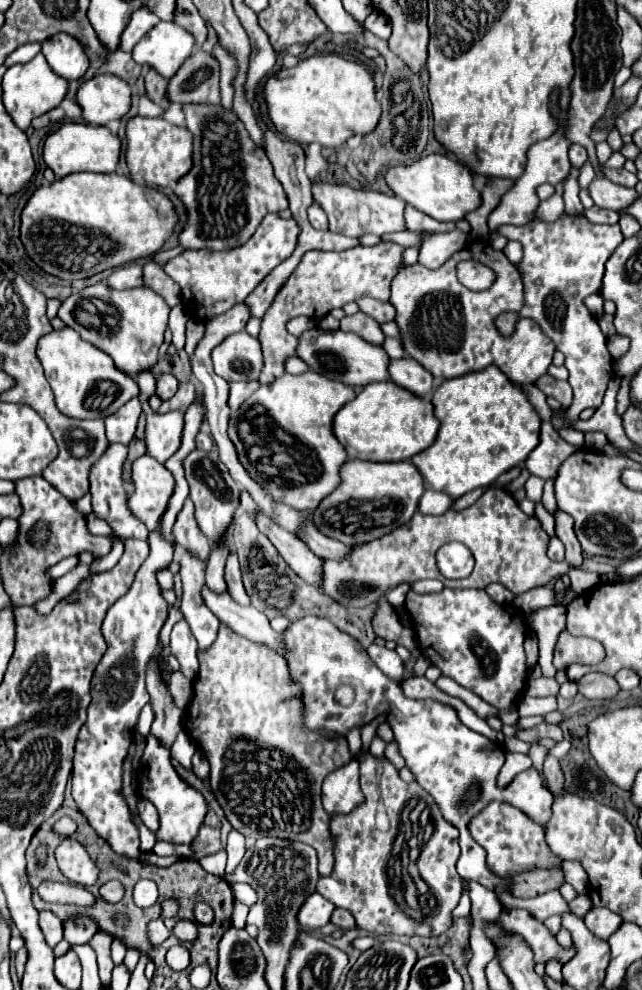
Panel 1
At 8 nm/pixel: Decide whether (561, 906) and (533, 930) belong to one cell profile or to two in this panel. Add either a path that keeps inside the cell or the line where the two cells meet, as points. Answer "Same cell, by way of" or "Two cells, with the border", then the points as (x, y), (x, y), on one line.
Two cells, with the border (503, 907), (523, 908), (529, 910), (538, 920), (543, 921)

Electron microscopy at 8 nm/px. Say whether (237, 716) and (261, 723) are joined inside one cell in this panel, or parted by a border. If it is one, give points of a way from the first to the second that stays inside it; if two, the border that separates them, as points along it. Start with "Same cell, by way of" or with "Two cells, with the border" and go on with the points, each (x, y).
Same cell, by way of (250, 714)

